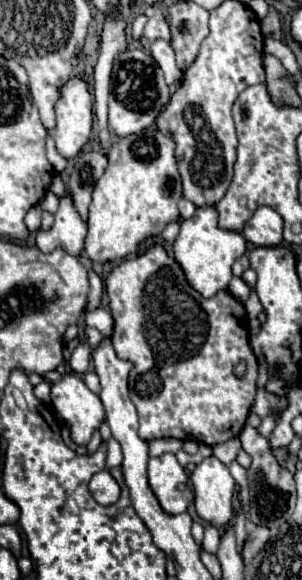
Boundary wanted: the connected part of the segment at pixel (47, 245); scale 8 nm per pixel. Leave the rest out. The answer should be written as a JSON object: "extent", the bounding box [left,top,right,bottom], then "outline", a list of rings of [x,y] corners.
{"extent":[37,190,87,256],"outline":[[[65,190],[65,194],[59,198],[59,208],[55,212],[53,226],[49,230],[37,232],[37,246],[43,252],[51,252],[55,246],[61,246],[71,256],[79,256],[83,252],[85,232],[87,224],[75,210],[69,190]]]}

